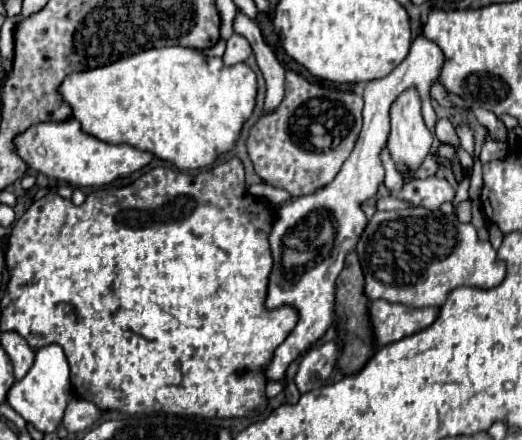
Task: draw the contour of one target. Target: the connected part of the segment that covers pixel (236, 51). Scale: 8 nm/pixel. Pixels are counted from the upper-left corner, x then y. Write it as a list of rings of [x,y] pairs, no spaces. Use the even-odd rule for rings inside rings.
[[[234,34],[228,40],[226,54],[222,58],[224,58],[226,66],[232,66],[232,64],[238,64],[238,62],[244,62],[250,54],[252,54],[252,48],[250,48],[248,40],[244,36],[240,36],[240,34]]]

